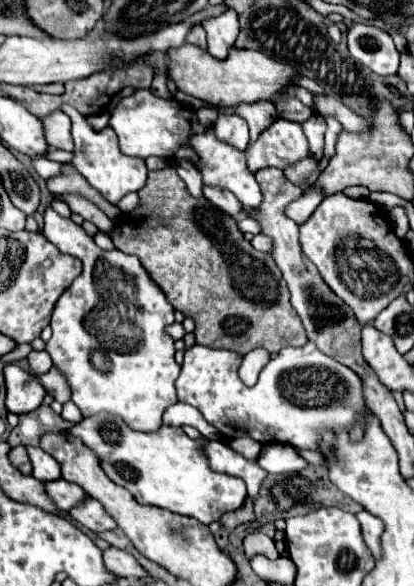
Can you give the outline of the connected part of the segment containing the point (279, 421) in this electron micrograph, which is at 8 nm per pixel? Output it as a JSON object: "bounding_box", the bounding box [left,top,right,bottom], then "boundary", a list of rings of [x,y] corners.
{"bounding_box":[176,342,372,452],"boundary":[[[308,342],[302,348],[284,348],[278,356],[274,356],[266,366],[264,374],[256,386],[246,386],[238,378],[238,368],[242,364],[242,354],[220,350],[220,348],[206,348],[194,344],[184,352],[182,374],[176,380],[178,400],[198,408],[208,424],[212,424],[220,434],[232,438],[248,436],[258,440],[260,444],[268,442],[284,442],[292,444],[298,450],[314,450],[318,452],[318,444],[322,440],[322,430],[346,430],[350,440],[362,440],[364,428],[368,424],[368,416],[372,414],[362,396],[362,378],[356,376],[348,366],[334,362],[330,356],[322,354],[314,342]]]}

